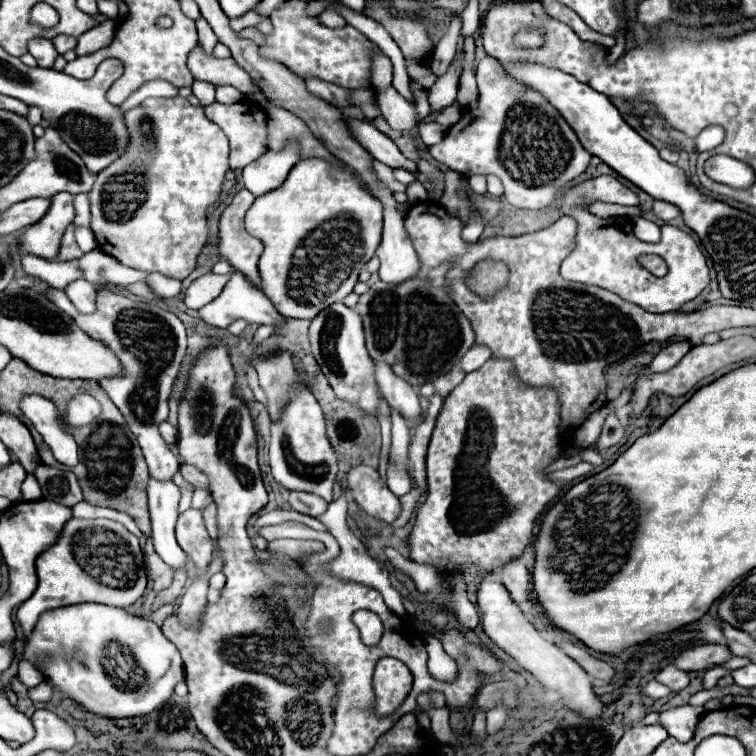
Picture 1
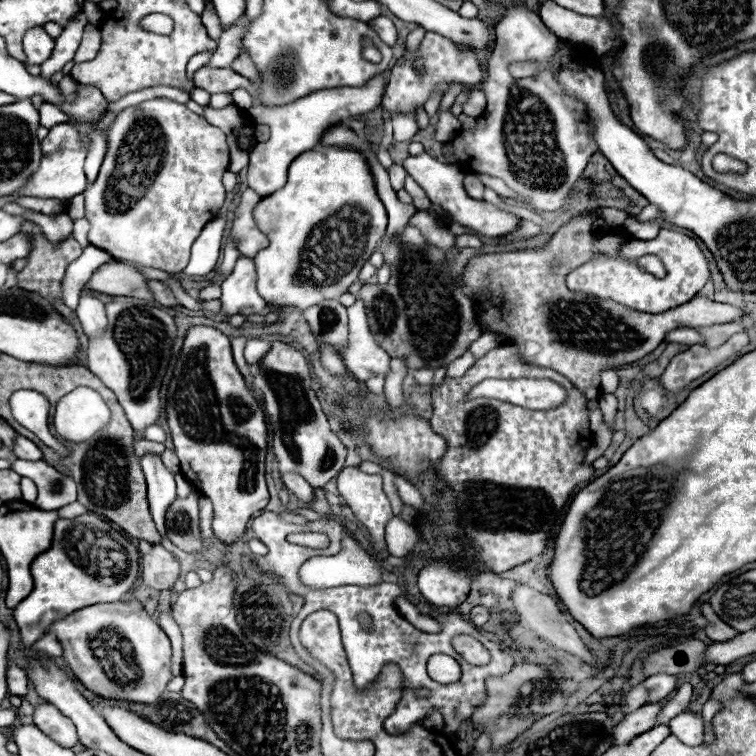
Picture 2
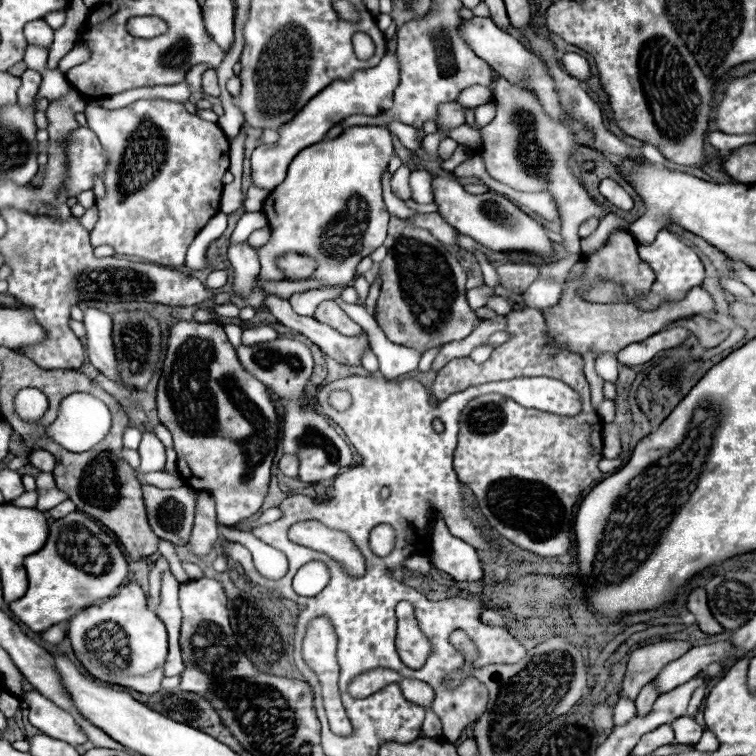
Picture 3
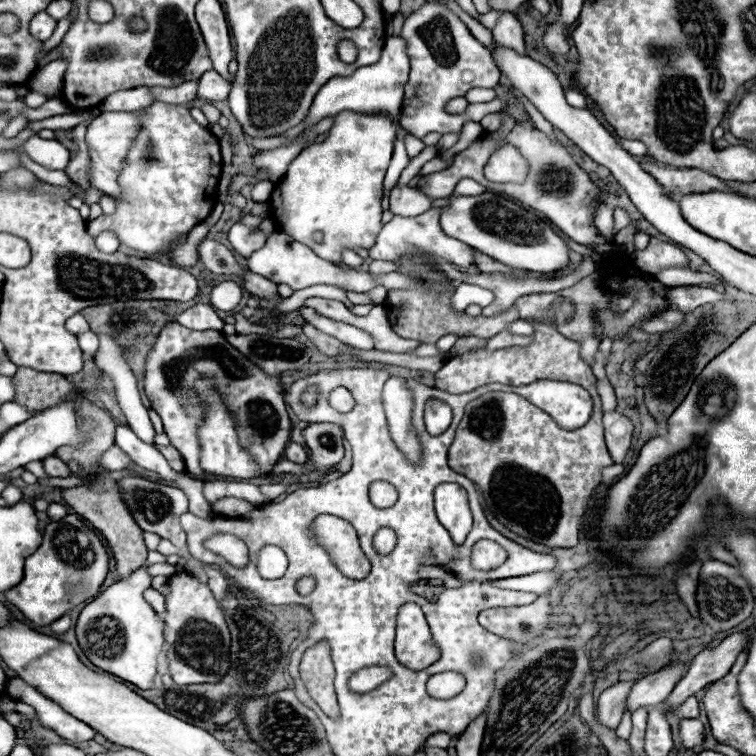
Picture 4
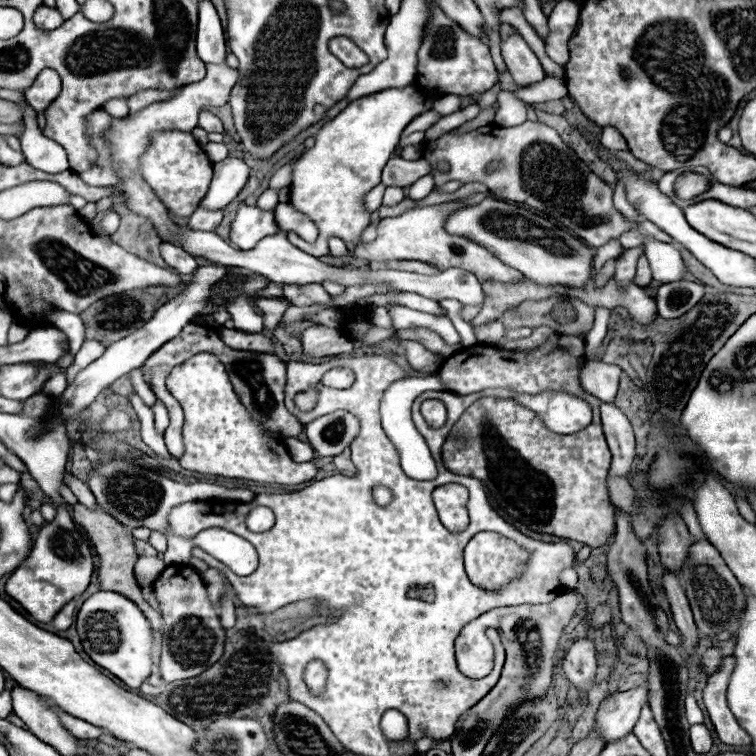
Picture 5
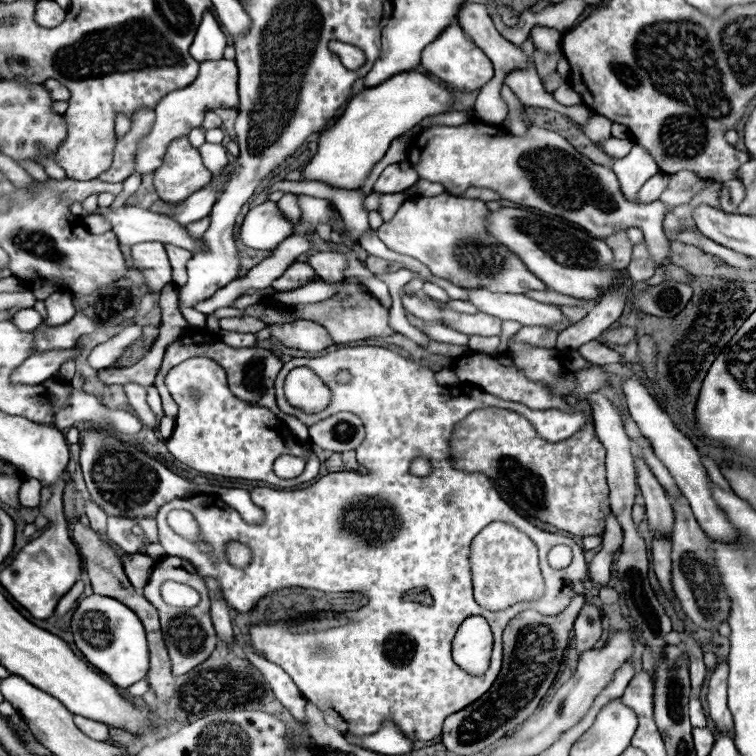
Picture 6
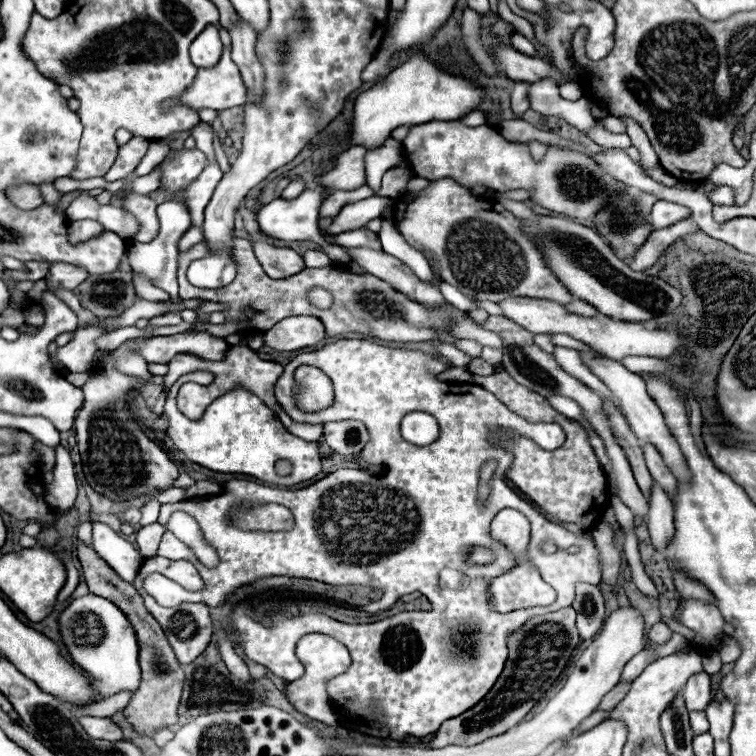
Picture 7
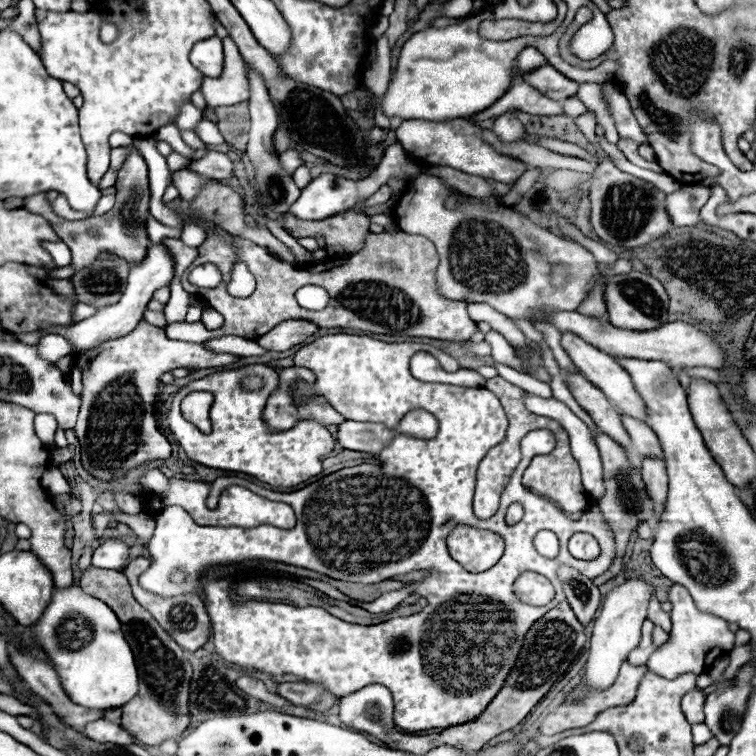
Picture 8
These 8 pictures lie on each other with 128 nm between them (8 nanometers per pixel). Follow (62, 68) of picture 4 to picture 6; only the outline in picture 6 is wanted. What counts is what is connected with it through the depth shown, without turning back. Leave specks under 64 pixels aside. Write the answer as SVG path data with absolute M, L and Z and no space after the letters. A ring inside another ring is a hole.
M46 80L44 82L44 88L50 92L50 98L56 102L56 100L68 100L70 98L70 92L66 90L66 86L62 86L58 80Z

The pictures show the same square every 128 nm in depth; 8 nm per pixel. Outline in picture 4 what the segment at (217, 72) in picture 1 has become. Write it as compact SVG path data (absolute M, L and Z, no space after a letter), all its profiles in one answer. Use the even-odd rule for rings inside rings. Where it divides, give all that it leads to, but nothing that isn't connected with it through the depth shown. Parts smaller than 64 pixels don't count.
M208 70L202 74L198 84L198 96L206 100L226 100L230 92L230 84L216 74L216 70Z

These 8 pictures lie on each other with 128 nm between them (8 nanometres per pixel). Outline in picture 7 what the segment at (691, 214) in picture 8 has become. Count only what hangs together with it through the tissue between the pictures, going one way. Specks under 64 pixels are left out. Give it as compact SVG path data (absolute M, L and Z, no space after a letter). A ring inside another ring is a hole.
M718 186L718 188L710 194L710 200L712 200L714 204L730 206L730 204L734 204L734 190L728 188L728 186ZM658 200L654 206L652 206L652 212L650 212L650 224L654 230L660 230L660 228L666 228L678 220L684 220L690 216L690 210L686 206L680 206L680 204L674 204L674 202L668 202L668 200Z

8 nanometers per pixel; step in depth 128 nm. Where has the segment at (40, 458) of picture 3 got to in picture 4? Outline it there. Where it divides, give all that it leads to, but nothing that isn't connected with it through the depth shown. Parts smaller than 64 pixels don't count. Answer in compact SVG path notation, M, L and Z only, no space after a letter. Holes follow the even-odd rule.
M54 456L44 458L44 460L42 460L42 466L44 466L44 472L46 472L48 476L58 476L58 478L68 478L68 476L70 476L68 466L66 466L62 460L54 458Z

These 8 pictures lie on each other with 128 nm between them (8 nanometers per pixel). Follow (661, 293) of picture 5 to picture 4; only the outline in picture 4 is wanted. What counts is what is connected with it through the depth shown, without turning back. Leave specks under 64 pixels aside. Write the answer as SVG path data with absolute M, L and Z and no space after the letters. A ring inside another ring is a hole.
M670 288L670 304L674 306L674 310L680 312L692 312L694 308L702 306L702 304L710 304L710 302L718 302L722 300L724 294L716 292L714 288Z

